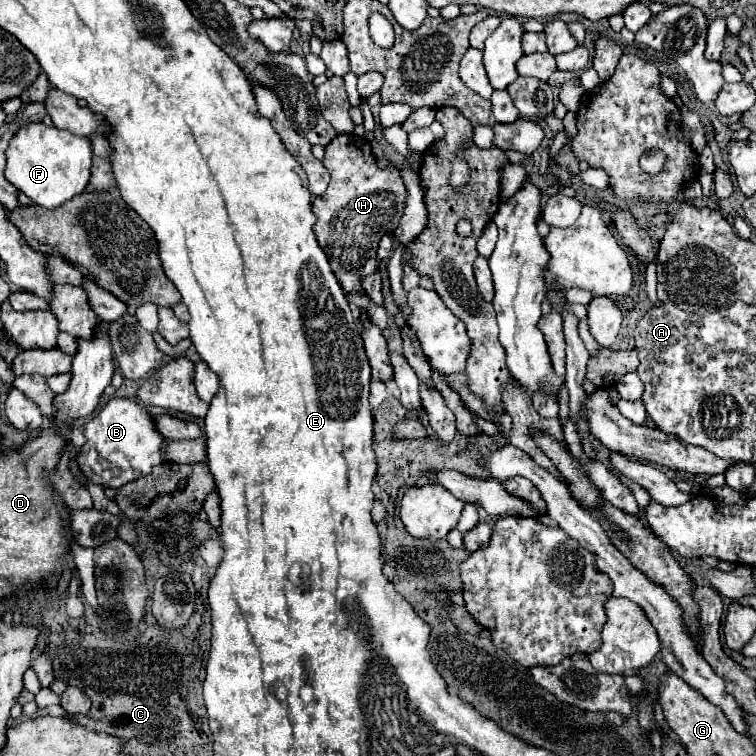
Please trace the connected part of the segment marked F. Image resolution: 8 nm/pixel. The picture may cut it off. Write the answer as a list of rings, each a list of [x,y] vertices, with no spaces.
[[[36,122],[20,128],[6,150],[6,178],[22,190],[36,206],[54,210],[72,196],[82,194],[90,182],[92,142],[70,132],[58,130],[52,124]]]

